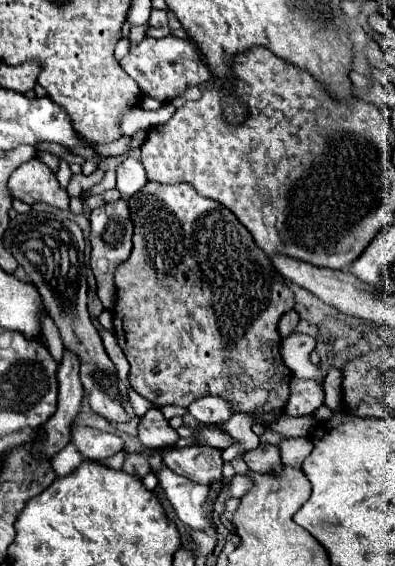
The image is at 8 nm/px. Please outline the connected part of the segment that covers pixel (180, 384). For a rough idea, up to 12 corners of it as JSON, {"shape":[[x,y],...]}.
{"shape":[[149,181],[113,333],[155,405],[281,413],[293,291],[221,203]]}

